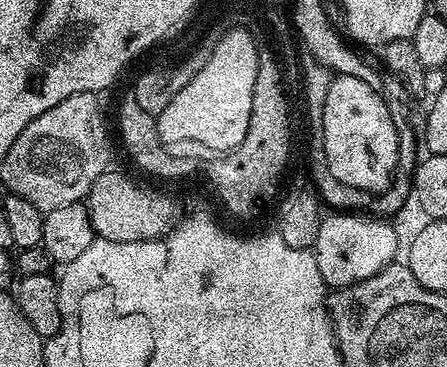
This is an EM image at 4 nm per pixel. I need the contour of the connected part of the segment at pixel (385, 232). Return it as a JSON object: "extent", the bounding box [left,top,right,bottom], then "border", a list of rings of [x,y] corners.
{"extent":[313,211,399,291],"border":[[[335,211],[322,218],[313,252],[323,284],[332,290],[338,291],[346,285],[356,285],[359,281],[369,279],[396,260],[395,252],[399,249],[399,237],[395,234],[394,227],[386,225],[386,220],[376,219],[371,215],[363,216],[367,215]]]}

